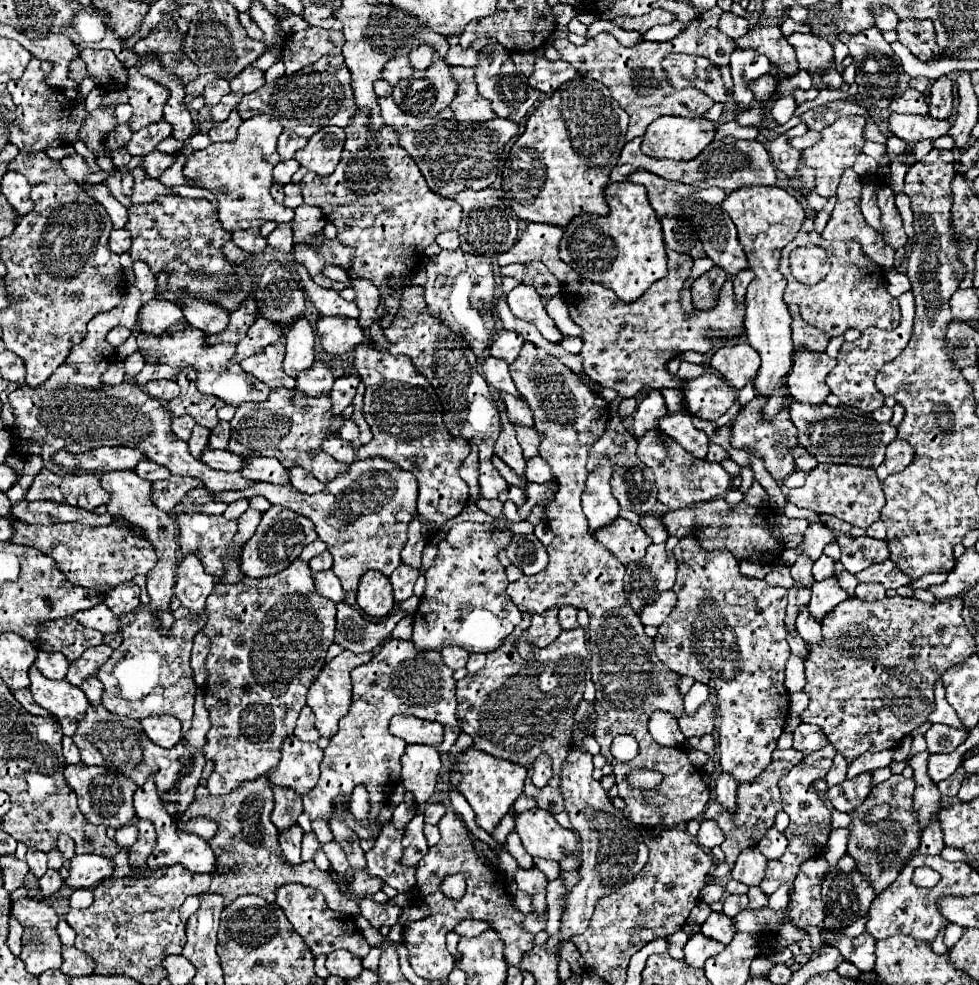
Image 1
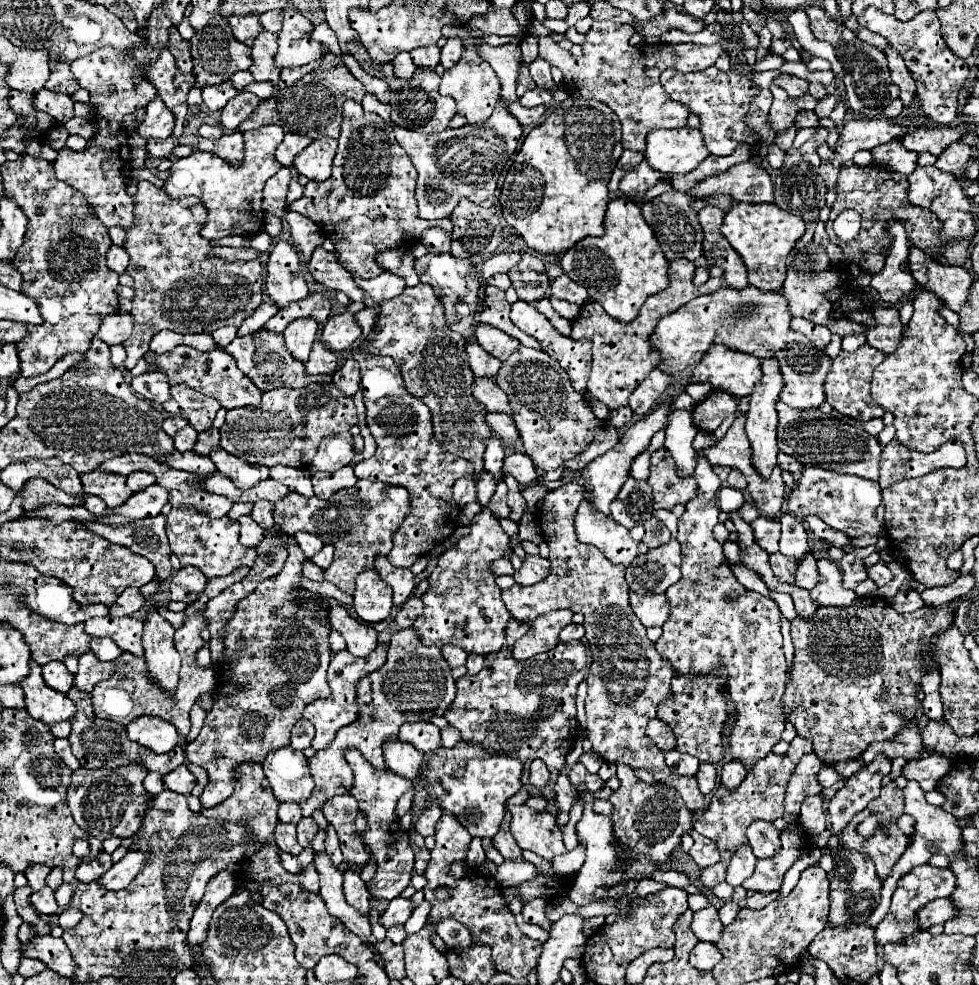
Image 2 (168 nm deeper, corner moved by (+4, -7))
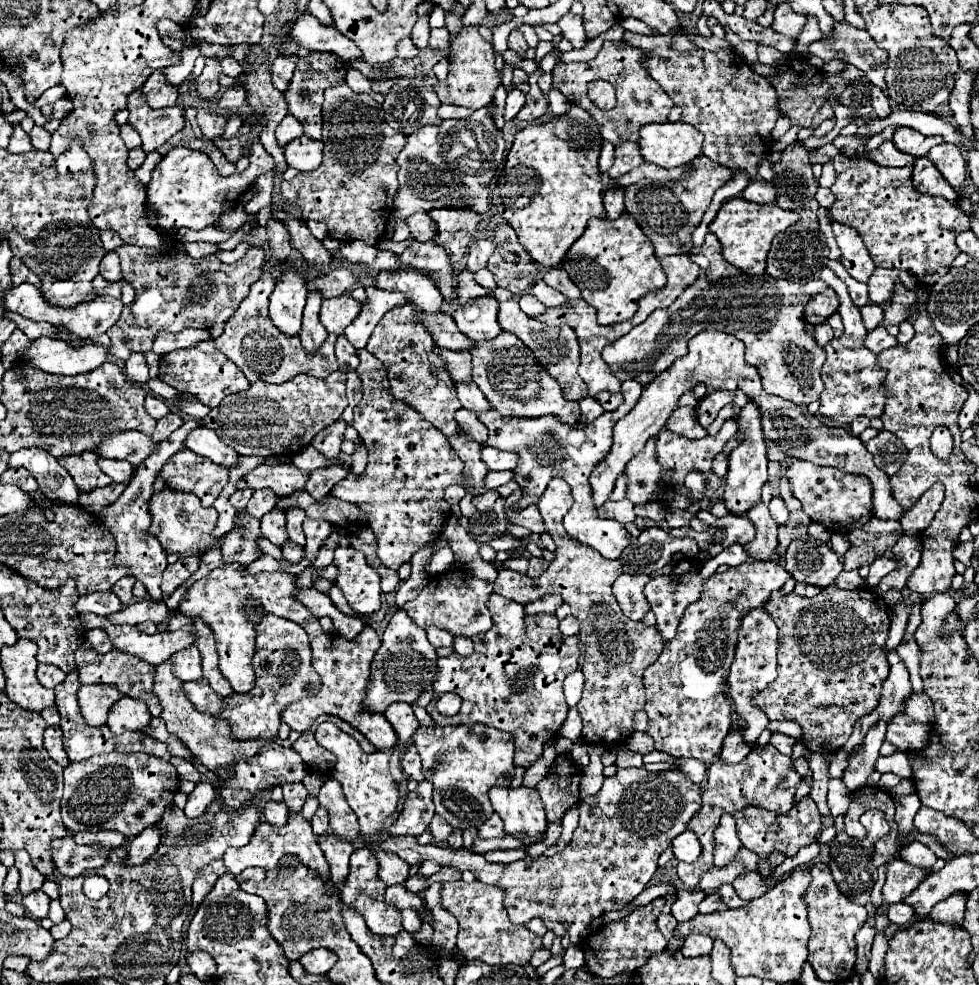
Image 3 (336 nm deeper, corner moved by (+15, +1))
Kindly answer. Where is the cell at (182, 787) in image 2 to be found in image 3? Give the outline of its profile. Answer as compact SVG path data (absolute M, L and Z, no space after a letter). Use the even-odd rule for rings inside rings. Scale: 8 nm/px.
M102 753L88 761L70 763L64 769L64 797L62 797L62 821L68 831L120 831L126 837L140 835L146 827L160 821L164 809L172 803L178 791L178 773L172 763L148 753Z

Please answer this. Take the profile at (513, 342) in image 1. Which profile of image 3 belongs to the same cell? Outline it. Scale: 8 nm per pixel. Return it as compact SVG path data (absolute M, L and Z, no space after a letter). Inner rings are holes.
M488 291L484 297L478 297L468 305L460 305L452 315L458 329L472 341L492 339L502 331L496 319L498 301L492 295L494 293Z

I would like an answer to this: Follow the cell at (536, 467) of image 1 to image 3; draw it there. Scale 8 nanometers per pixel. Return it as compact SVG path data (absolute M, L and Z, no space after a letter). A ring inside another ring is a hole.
M484 447L482 449L482 461L488 465L488 469L492 471L512 471L518 463L516 453L508 453L508 451L500 451L494 447Z

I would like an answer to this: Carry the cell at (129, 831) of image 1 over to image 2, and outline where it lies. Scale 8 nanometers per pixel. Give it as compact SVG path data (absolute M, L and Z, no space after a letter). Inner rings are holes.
M101 853L97 859L93 859L93 861L85 861L85 863L81 863L79 867L77 867L77 879L79 881L93 881L95 877L99 877L99 875L103 875L107 869L109 869L109 865L111 865L113 861L111 861L111 855L109 853Z

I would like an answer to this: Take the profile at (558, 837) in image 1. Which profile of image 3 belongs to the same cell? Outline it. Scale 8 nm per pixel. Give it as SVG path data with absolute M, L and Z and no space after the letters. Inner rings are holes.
M492 787L490 801L502 817L508 835L526 833L540 839L546 833L546 813L536 789L530 787Z

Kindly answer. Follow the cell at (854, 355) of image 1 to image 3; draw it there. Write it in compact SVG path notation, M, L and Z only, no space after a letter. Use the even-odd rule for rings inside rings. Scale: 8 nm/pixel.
M824 267L820 273L820 279L834 289L834 293L840 299L838 313L842 315L844 334L826 343L826 363L822 365L822 381L824 381L824 391L820 395L820 415L828 417L840 425L850 425L856 417L864 415L864 417L880 417L884 413L884 405L888 395L892 395L886 387L884 387L884 379L886 379L886 371L878 367L878 355L872 353L870 349L864 347L864 337L866 328L863 325L860 311L856 307L846 291L846 285L828 269Z

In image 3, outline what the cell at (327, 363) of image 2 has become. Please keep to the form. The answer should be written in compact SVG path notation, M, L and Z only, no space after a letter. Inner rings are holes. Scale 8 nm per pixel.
M312 291L308 293L308 301L304 307L304 321L302 321L302 331L300 331L300 339L304 349L308 351L316 351L328 337L326 327L320 323L320 305L322 305L322 295L320 291Z

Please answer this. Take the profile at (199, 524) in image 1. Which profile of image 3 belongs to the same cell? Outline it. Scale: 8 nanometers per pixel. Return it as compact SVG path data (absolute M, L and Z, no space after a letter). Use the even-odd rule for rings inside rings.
M162 489L152 495L148 501L148 511L152 515L152 523L148 533L152 533L160 545L168 553L178 553L180 557L188 555L202 555L212 545L212 529L216 527L218 511L214 507L202 507L200 499L192 493L180 493L172 489Z

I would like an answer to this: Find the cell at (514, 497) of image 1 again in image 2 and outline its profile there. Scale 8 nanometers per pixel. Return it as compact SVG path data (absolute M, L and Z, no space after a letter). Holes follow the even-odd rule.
M503 481L497 483L497 489L495 489L495 493L493 493L491 501L489 501L489 509L491 509L491 513L493 513L497 519L509 517L511 507L507 505L507 485L505 485Z

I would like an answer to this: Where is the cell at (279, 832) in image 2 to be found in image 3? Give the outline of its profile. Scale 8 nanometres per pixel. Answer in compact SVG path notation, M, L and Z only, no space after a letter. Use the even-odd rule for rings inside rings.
M268 801L264 805L264 817L270 825L280 827L288 819L288 807L284 803L278 803L278 801Z

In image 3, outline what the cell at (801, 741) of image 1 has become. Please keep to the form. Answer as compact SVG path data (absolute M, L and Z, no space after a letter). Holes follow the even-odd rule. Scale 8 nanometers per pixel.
M772 733L772 739L770 739L770 745L776 747L782 755L792 755L792 747L794 747L794 739L788 737L788 735L782 735L782 733Z

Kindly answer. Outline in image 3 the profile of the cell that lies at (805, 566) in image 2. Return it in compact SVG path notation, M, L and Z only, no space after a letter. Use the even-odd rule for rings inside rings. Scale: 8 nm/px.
M752 561L742 563L738 567L728 567L722 575L712 575L708 583L704 583L700 599L686 607L684 617L680 619L680 627L676 637L664 643L660 657L644 671L644 691L646 691L646 705L644 711L648 713L648 729L646 735L654 739L656 751L664 751L672 757L696 757L704 763L712 763L718 759L722 751L722 739L730 731L732 725L732 703L726 695L726 679L728 669L736 655L736 637L742 617L766 603L774 589L780 589L790 579L784 565L772 561Z

